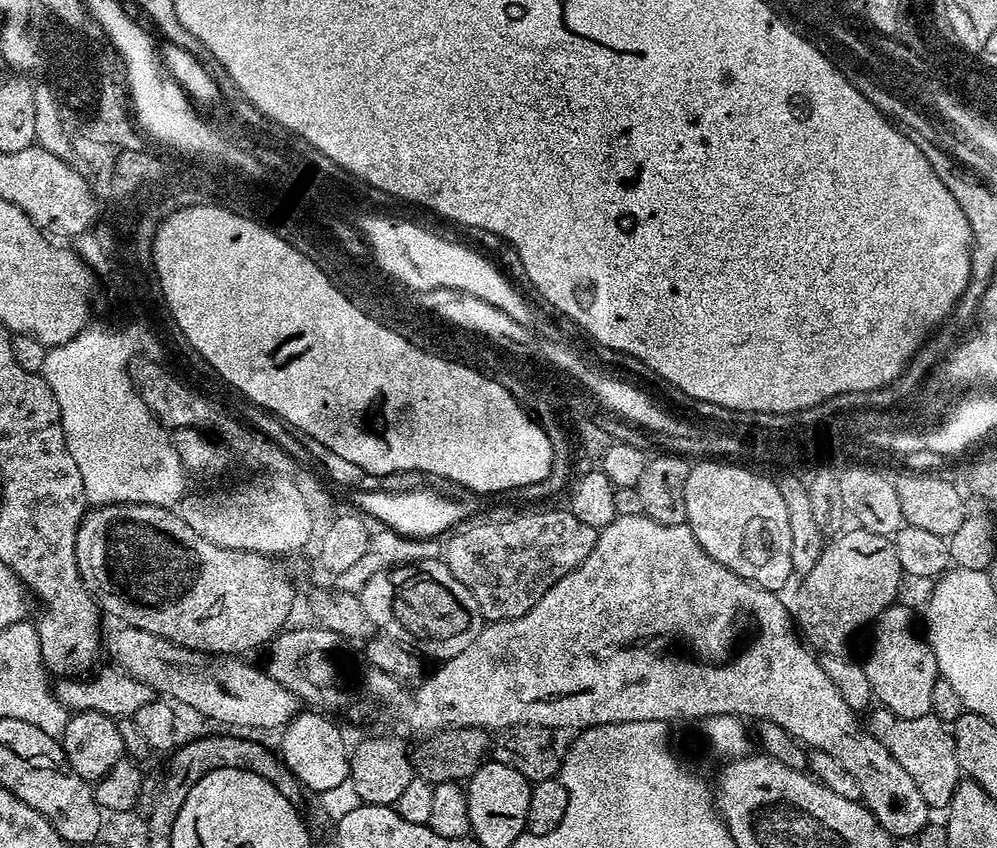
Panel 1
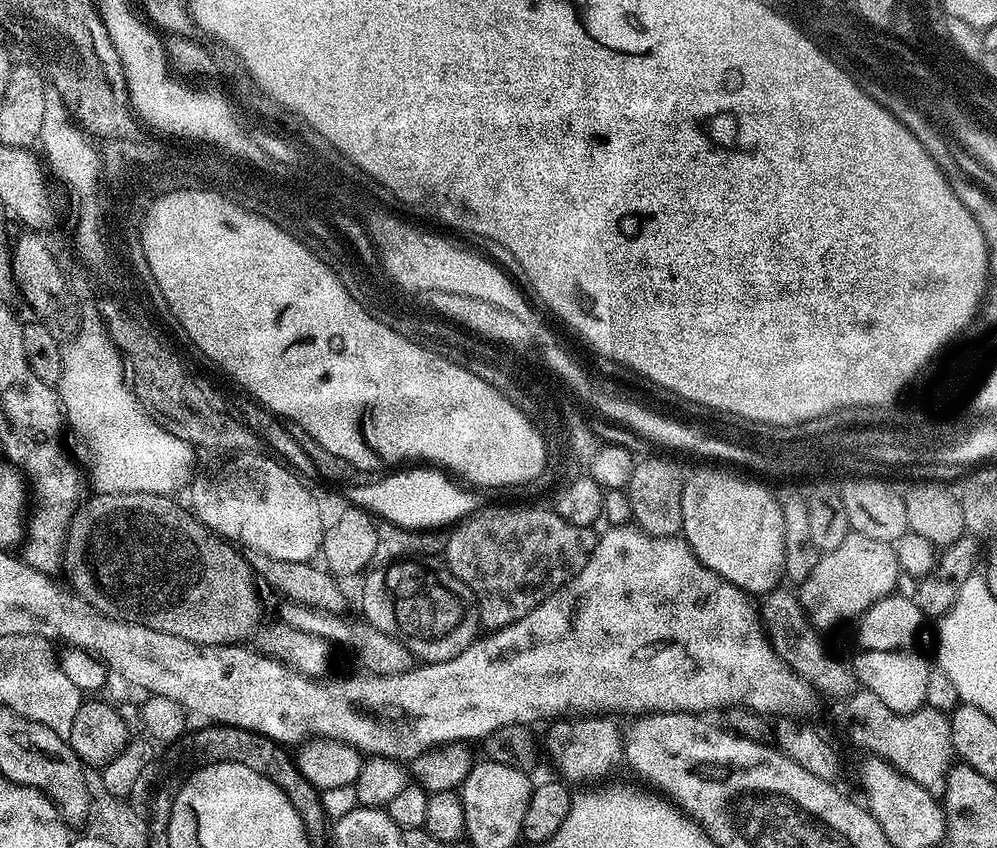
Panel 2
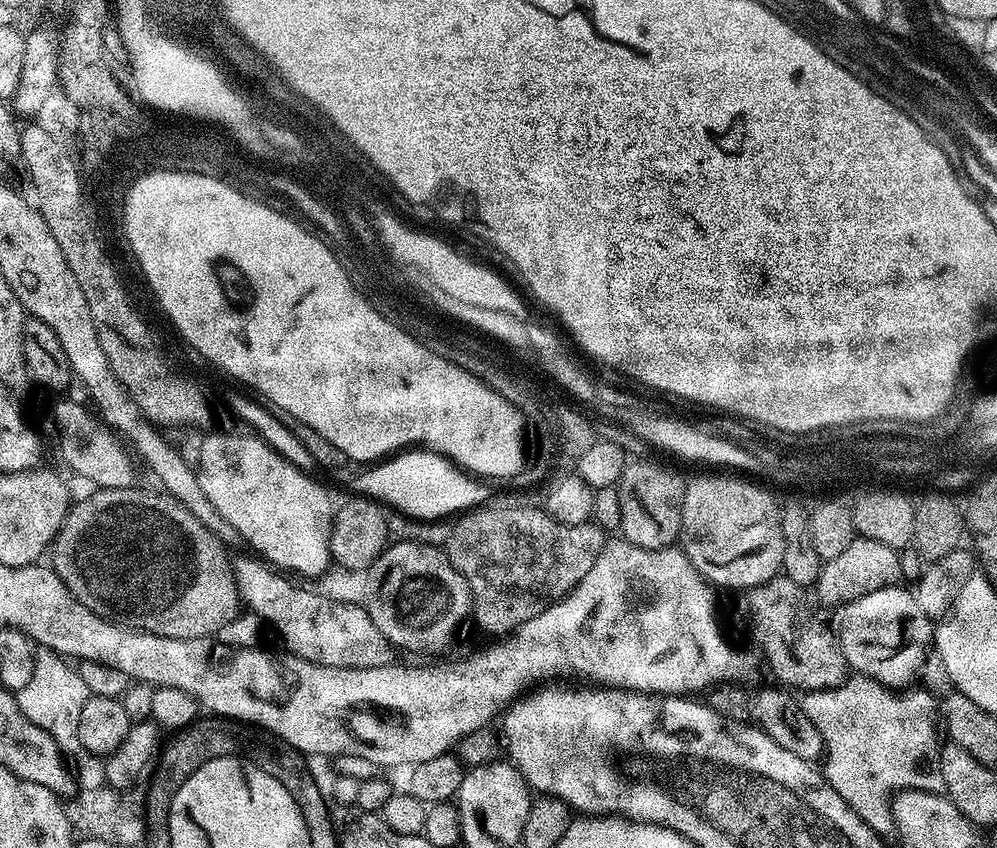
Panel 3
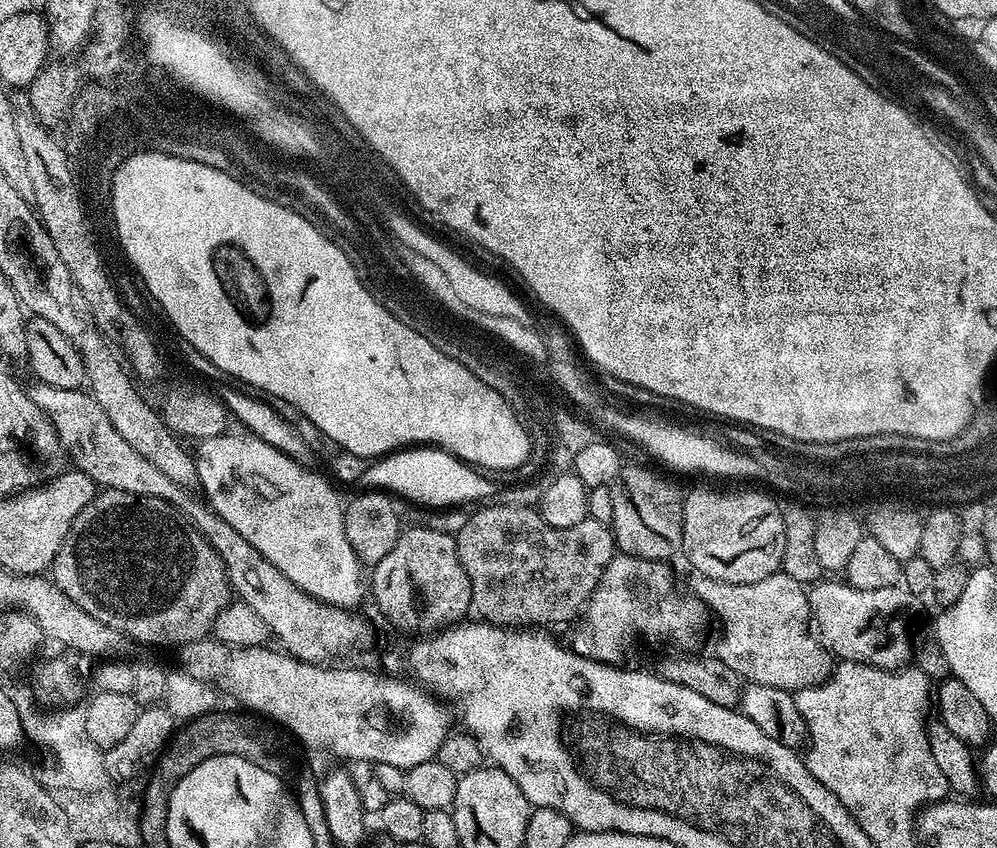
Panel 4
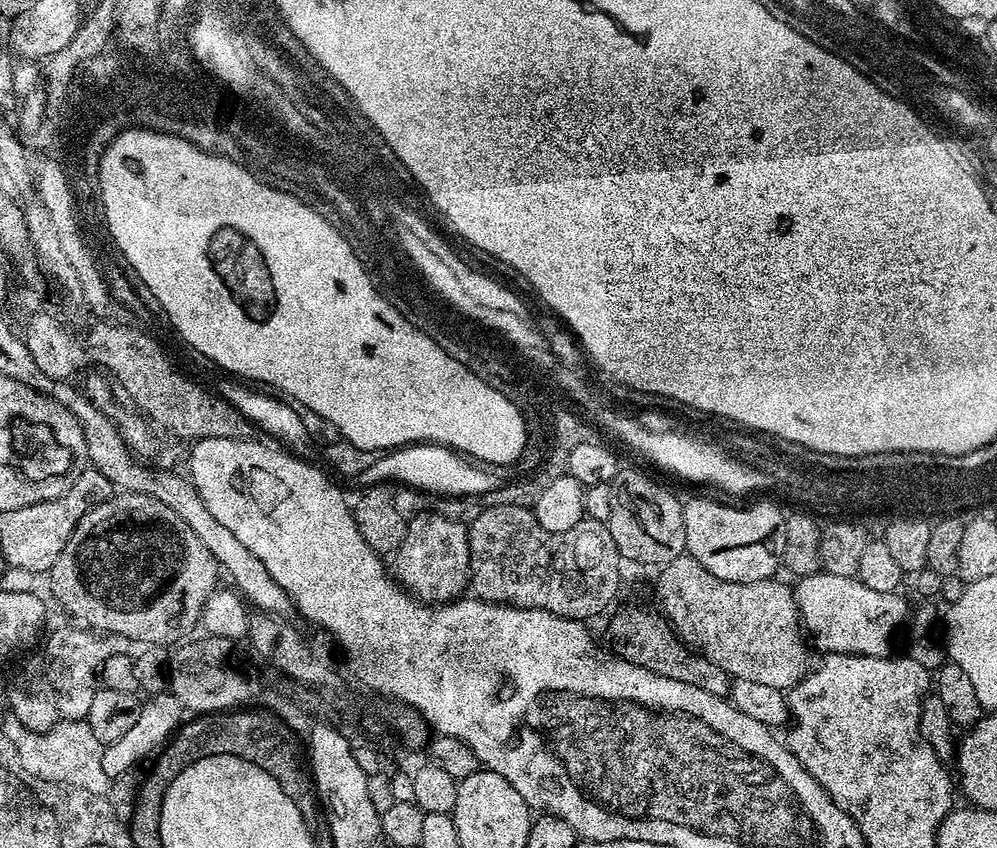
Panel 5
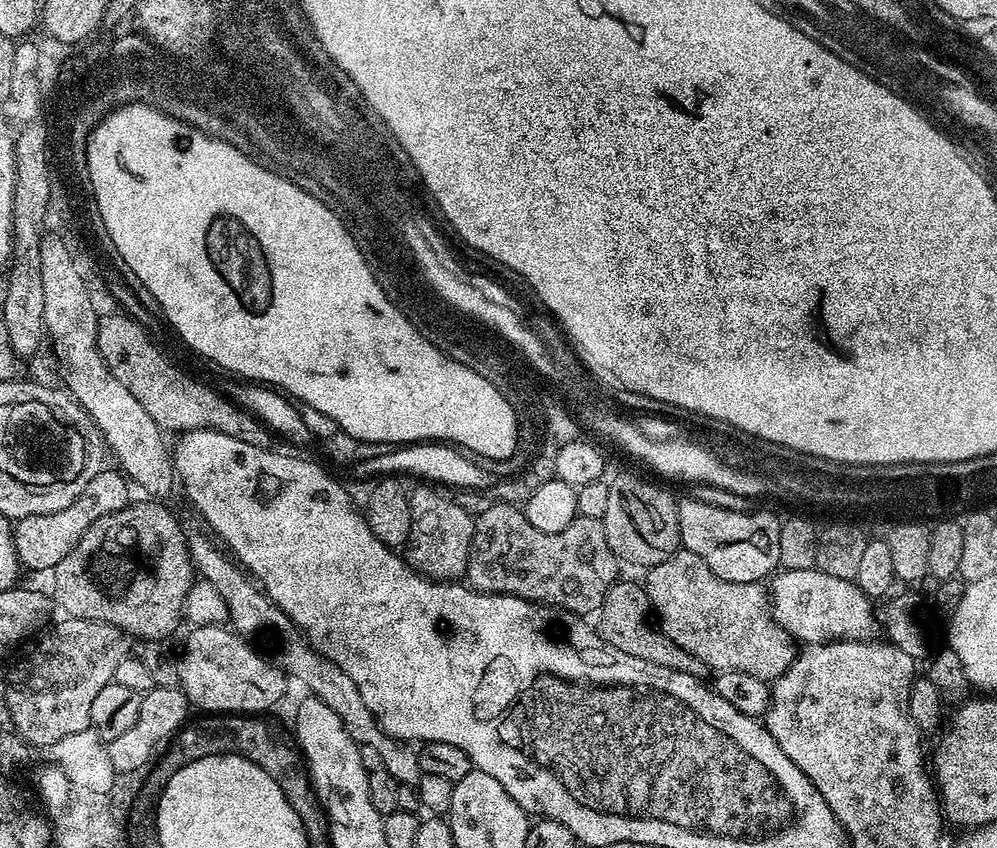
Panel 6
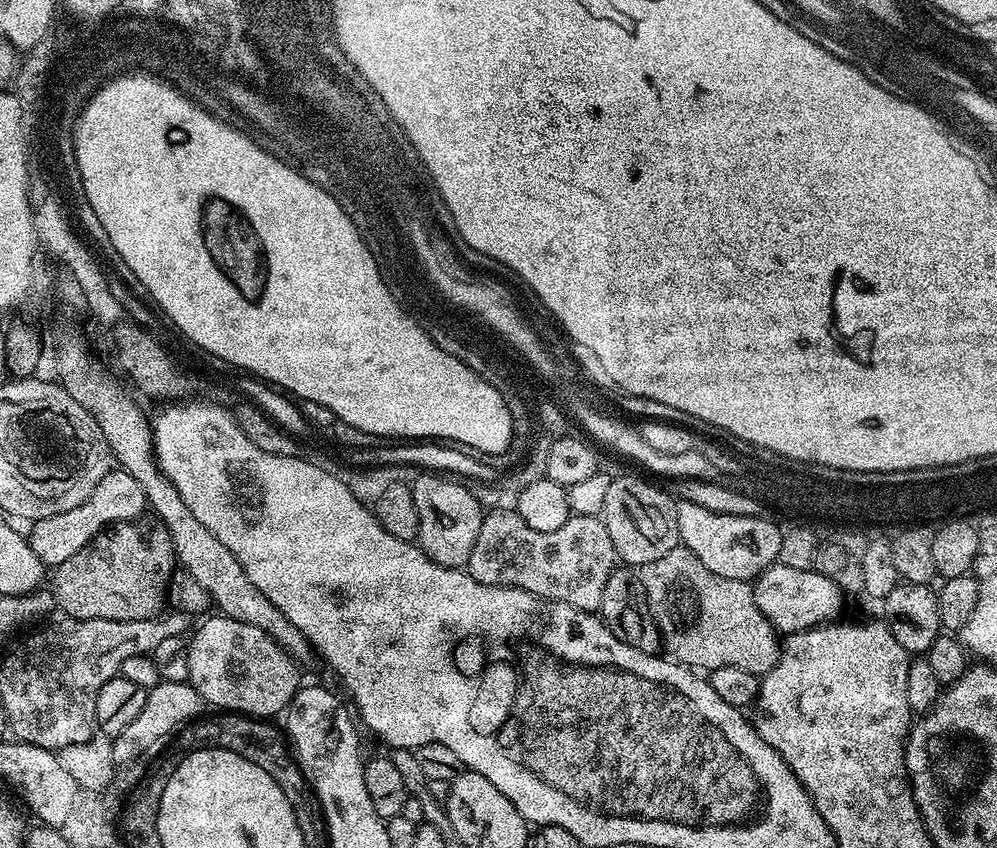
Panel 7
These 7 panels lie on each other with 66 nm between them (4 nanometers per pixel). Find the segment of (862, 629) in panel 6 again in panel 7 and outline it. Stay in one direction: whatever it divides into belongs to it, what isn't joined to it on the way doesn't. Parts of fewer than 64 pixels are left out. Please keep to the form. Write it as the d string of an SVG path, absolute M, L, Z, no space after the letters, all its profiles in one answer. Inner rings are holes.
M779 562L771 564L752 584L752 600L780 634L801 632L829 623L828 612L839 610L840 599L842 599L840 587L830 582L830 578L826 578L821 572L793 570L792 567Z

